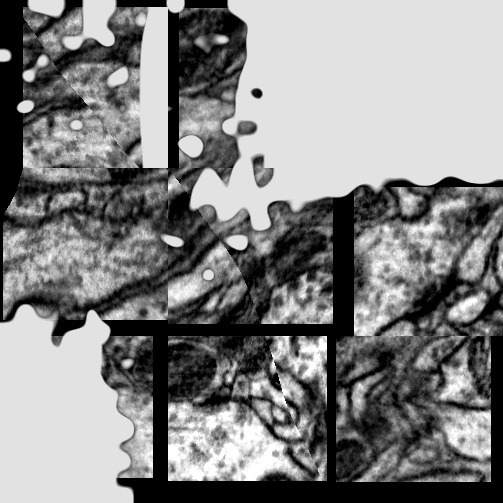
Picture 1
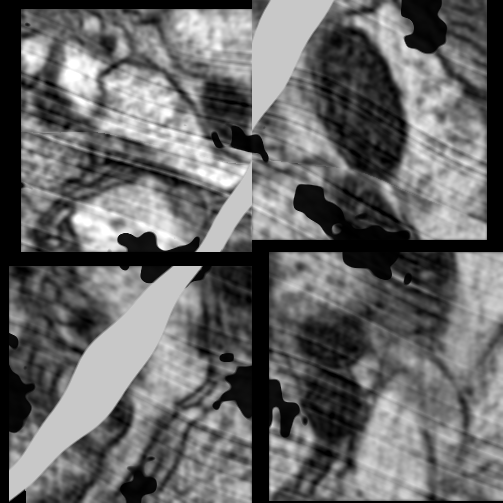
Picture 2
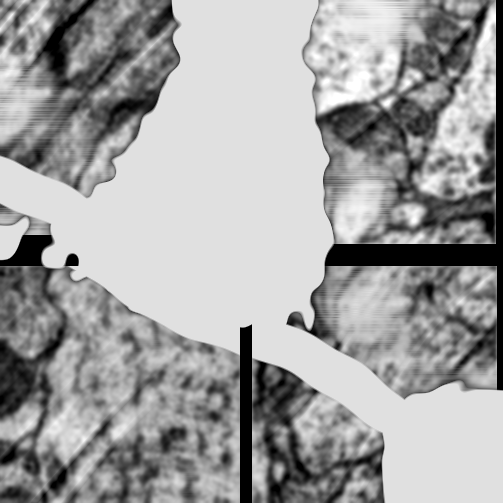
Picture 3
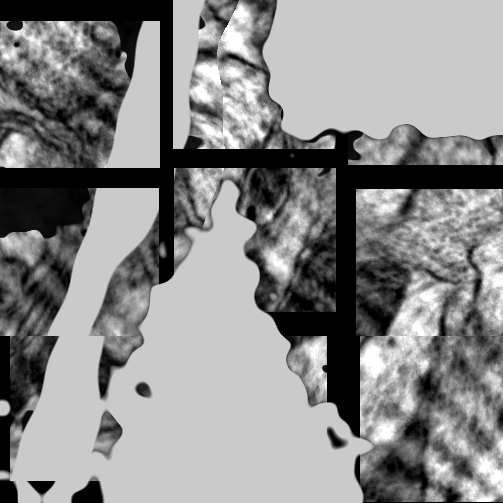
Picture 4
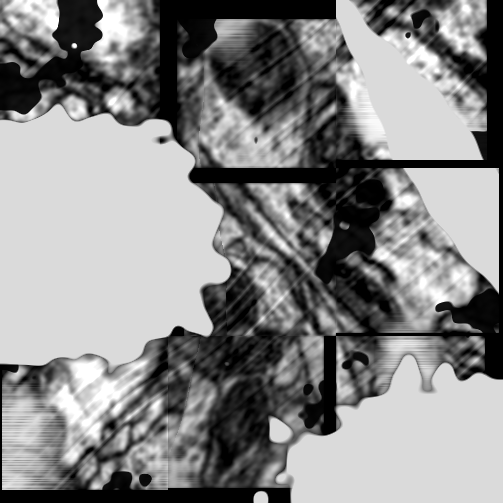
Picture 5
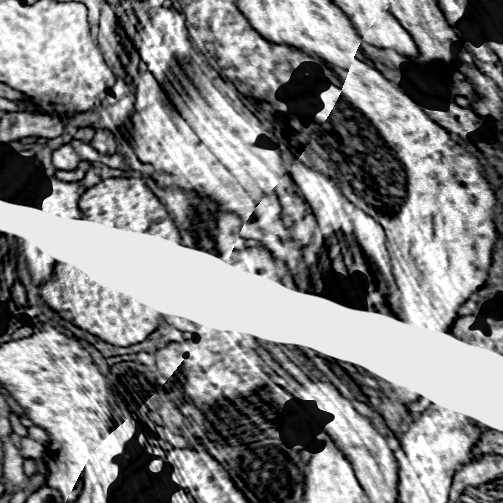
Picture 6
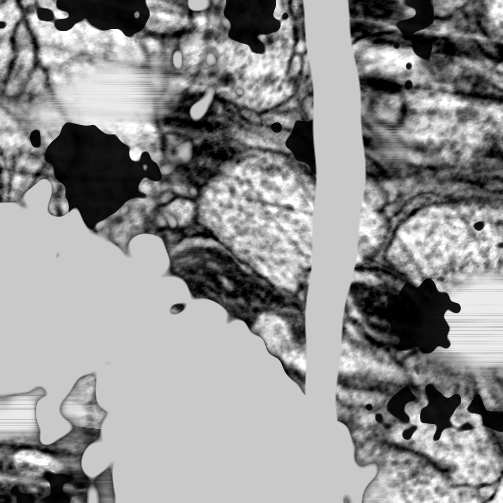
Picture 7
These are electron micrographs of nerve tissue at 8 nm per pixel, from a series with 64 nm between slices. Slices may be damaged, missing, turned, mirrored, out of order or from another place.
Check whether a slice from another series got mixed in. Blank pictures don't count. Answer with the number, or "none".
3

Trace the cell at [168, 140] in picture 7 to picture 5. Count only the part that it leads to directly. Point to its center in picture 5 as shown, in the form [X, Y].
[288, 366]

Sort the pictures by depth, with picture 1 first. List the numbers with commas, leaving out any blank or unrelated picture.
1, 5, 6, 2, 4, 7

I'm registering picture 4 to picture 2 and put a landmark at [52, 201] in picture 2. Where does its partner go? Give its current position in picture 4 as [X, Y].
[15, 108]

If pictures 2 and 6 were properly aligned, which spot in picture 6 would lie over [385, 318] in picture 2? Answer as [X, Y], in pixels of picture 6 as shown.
[302, 388]

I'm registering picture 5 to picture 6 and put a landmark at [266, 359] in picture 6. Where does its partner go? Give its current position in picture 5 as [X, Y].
[313, 314]

